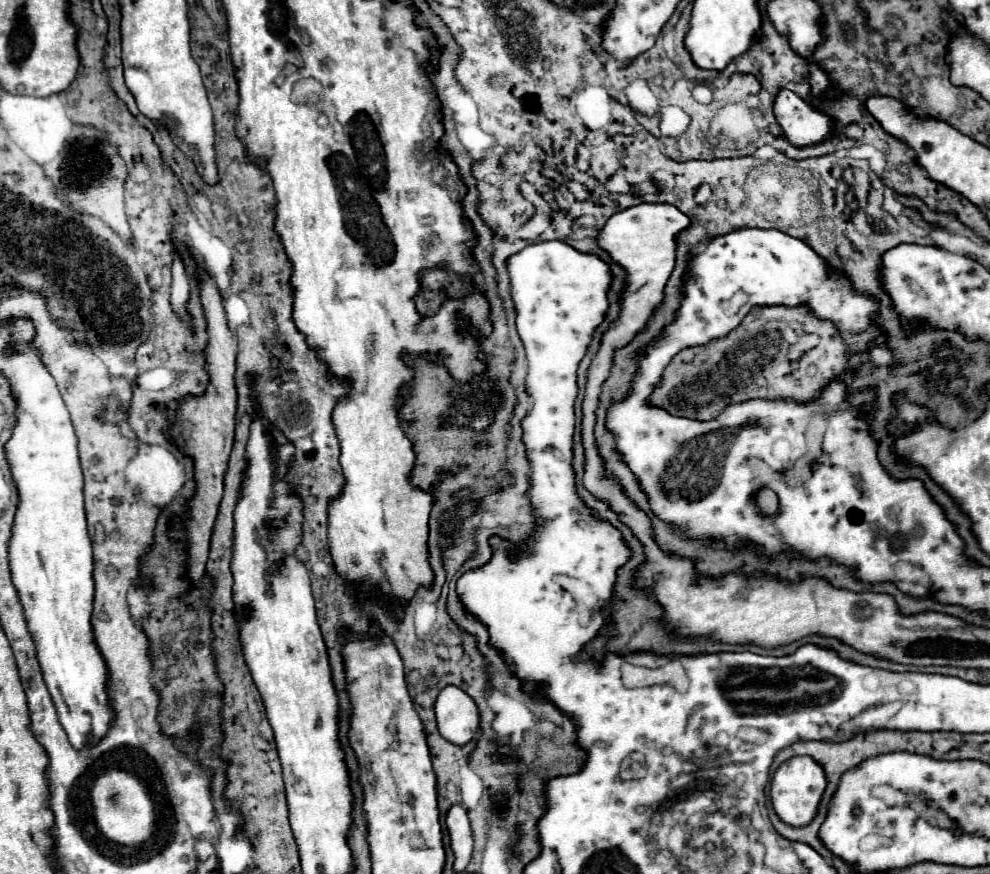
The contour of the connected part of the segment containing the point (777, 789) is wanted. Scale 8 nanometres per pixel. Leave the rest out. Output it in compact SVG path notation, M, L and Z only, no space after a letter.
M798 756L792 758L788 762L784 762L776 770L770 788L770 797L778 816L790 824L790 826L806 826L816 810L818 810L818 802L822 798L822 792L826 788L826 778L824 778L824 770L808 756Z

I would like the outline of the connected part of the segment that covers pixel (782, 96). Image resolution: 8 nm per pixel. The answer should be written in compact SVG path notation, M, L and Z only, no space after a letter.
M780 90L774 104L774 116L794 146L818 144L832 134L832 120L790 90Z

